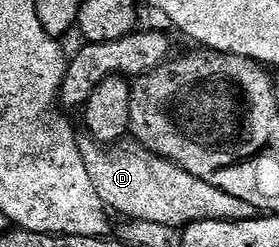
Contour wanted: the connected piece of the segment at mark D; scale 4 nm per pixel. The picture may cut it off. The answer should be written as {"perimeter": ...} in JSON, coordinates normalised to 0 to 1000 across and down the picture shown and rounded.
{"perimeter":[[[312,538],[290,543],[283,571],[323,733],[337,733],[337,765],[351,765],[351,798],[366,798],[391,858],[419,854],[491,907],[552,895],[552,911],[634,927],[710,895],[882,895],[921,883],[921,846],[896,830],[896,814],[867,814],[828,781],[796,781],[796,765],[767,765],[767,749],[738,749],[738,733],[695,717],[695,700],[667,700],[667,684],[584,644],[495,575],[434,571],[376,587]]]}

